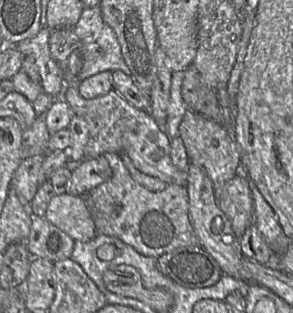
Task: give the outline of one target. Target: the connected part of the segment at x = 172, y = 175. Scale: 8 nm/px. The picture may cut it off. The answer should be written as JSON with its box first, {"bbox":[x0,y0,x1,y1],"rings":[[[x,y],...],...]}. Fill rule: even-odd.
{"bbox":[62,84,187,187],"rings":[[[67,84],[62,98],[73,113],[83,118],[88,125],[89,138],[85,147],[85,159],[97,158],[105,153],[126,154],[141,172],[168,184],[186,187],[187,171],[176,168],[170,158],[171,137],[158,126],[149,112],[134,107],[114,90],[86,99],[78,92],[77,84]]]}

